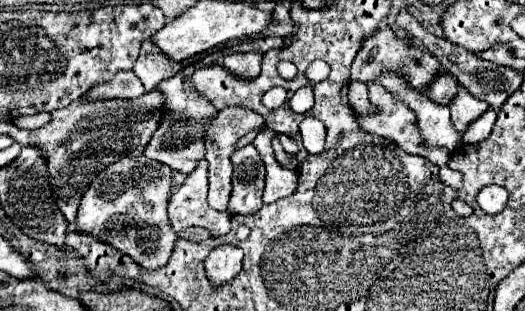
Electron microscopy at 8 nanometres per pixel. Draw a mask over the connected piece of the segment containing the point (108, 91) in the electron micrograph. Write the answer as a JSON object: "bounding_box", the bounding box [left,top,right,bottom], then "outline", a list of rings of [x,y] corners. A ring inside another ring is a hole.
{"bounding_box":[88,71,146,99],"outline":[[[120,71],[108,83],[96,85],[88,93],[88,97],[92,99],[136,99],[144,93],[146,91],[144,91],[142,81],[136,75],[132,75],[132,71]]]}

